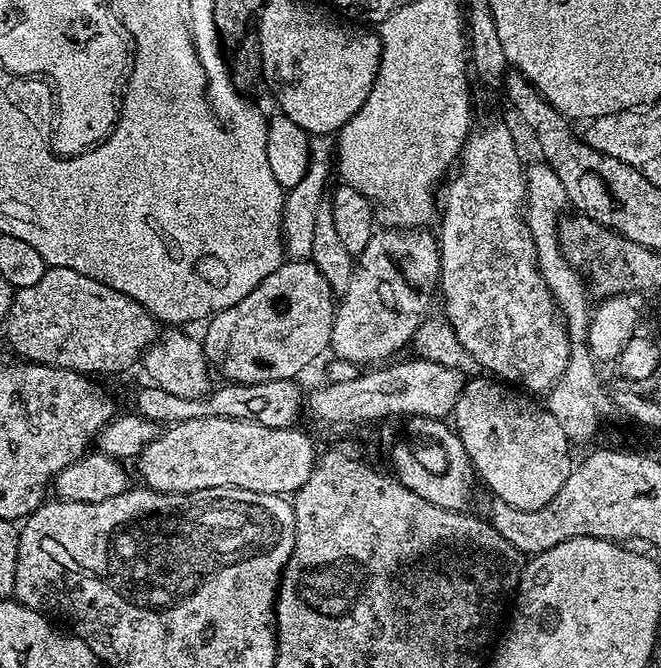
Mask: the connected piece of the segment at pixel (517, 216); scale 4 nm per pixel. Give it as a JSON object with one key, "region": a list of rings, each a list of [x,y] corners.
{"region":[[[496,112],[486,113],[481,120],[479,117],[469,131],[458,160],[460,173],[453,178],[444,204],[442,200],[438,292],[444,295],[447,327],[454,330],[458,342],[462,342],[485,373],[529,393],[546,394],[562,378],[562,370],[566,370],[570,342],[565,321],[558,315],[556,302],[536,268],[532,235],[522,215],[526,204],[525,165],[520,164],[516,150],[518,143],[513,129]]]}

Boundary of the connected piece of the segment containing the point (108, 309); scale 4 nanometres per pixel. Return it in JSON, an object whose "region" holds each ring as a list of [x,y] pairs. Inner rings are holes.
{"region":[[[49,267],[34,282],[34,286],[19,289],[13,295],[6,321],[8,340],[19,359],[33,364],[45,364],[85,374],[96,372],[124,372],[141,363],[142,357],[160,335],[162,328],[155,316],[150,315],[134,298],[90,278],[78,270]]]}

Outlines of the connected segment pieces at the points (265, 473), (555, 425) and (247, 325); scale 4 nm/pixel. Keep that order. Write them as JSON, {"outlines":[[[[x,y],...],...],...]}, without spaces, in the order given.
{"outlines":[[[[190,418],[181,424],[171,425],[154,442],[144,448],[138,457],[140,476],[147,487],[156,492],[173,492],[186,494],[198,490],[214,490],[215,488],[237,488],[238,490],[254,490],[254,494],[274,494],[287,497],[294,494],[310,478],[318,459],[318,451],[312,440],[299,427],[271,428],[262,426],[251,418]]],[[[476,376],[465,383],[463,392],[459,396],[458,402],[455,404],[452,411],[452,419],[454,418],[457,428],[455,428],[456,435],[459,437],[463,446],[466,447],[466,452],[471,459],[473,468],[476,470],[477,477],[483,482],[483,484],[485,482],[485,484],[494,492],[492,494],[497,499],[506,502],[510,506],[514,506],[515,509],[522,509],[527,512],[534,509],[541,509],[542,506],[546,506],[547,502],[552,501],[554,495],[558,494],[558,491],[565,485],[566,478],[569,477],[569,474],[572,472],[574,467],[573,461],[570,462],[570,441],[565,431],[562,430],[561,424],[548,412],[547,407],[544,407],[541,403],[538,405],[530,399],[532,398],[529,395],[512,389],[509,385],[490,378]]],[[[288,260],[268,274],[241,302],[216,313],[207,321],[208,328],[202,336],[204,354],[215,367],[220,367],[224,378],[231,383],[257,384],[295,379],[324,350],[329,349],[335,317],[336,293],[322,277],[322,272],[310,260]]]]}

